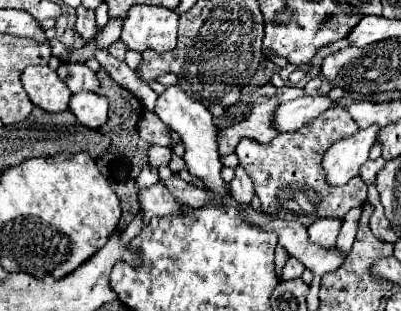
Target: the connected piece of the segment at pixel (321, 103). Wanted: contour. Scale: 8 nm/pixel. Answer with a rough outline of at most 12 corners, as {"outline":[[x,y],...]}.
{"outline":[[303,95],[275,111],[281,133],[339,105],[329,95]]}

